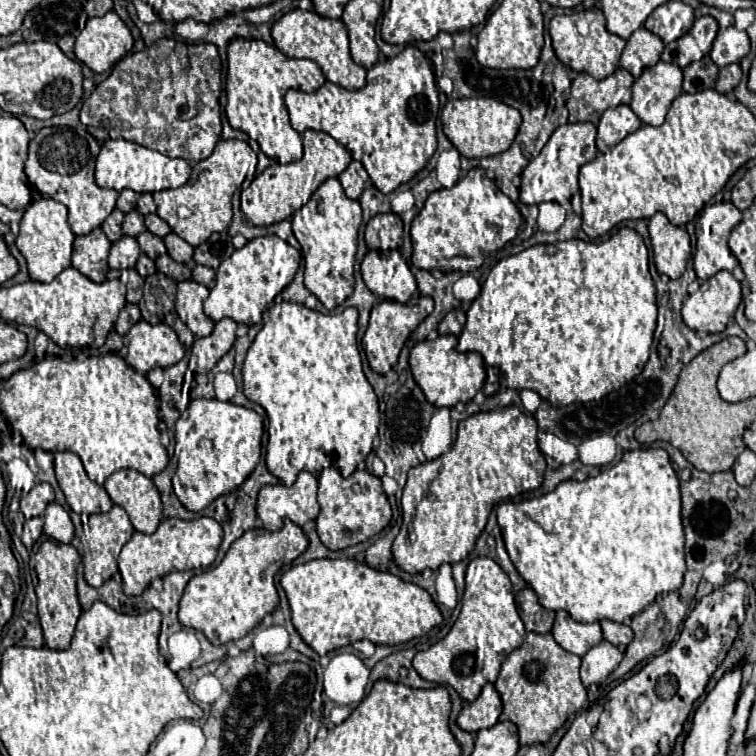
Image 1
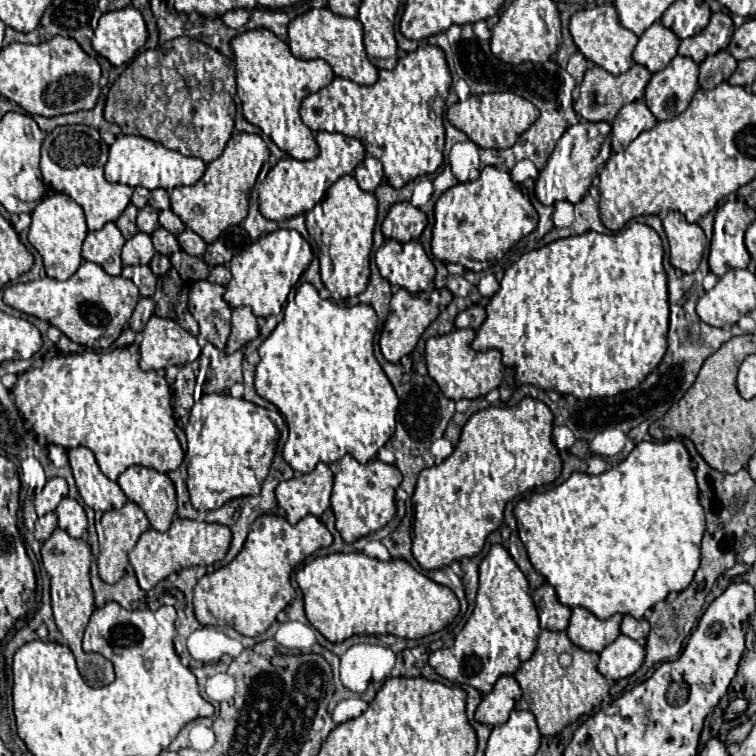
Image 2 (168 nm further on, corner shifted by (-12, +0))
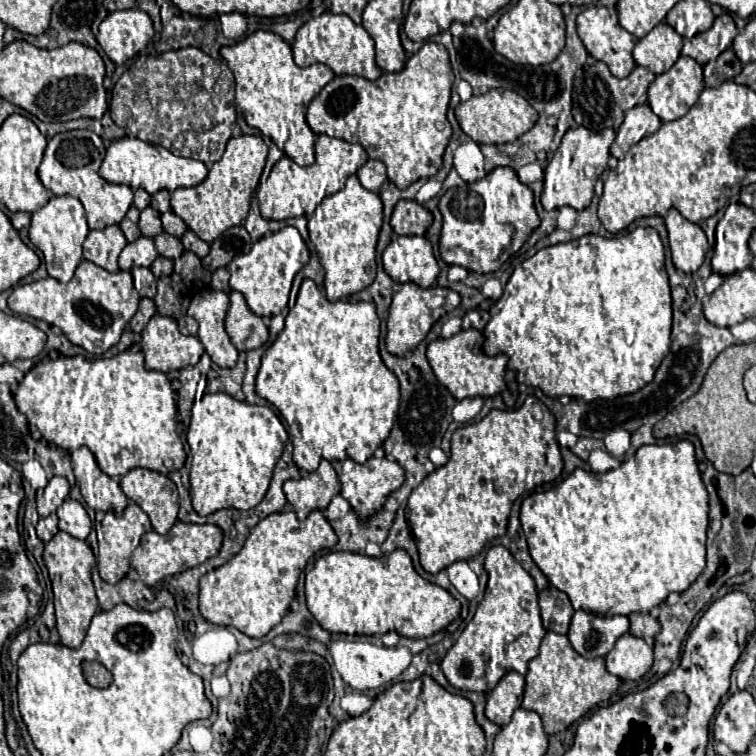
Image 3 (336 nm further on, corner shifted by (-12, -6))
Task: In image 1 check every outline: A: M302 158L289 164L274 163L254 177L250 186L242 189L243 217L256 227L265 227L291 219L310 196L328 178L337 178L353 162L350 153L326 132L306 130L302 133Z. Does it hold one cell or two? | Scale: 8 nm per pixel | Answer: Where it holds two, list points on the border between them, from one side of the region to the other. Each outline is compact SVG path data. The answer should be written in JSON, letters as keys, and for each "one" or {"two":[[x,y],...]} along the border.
{"A":"one"}

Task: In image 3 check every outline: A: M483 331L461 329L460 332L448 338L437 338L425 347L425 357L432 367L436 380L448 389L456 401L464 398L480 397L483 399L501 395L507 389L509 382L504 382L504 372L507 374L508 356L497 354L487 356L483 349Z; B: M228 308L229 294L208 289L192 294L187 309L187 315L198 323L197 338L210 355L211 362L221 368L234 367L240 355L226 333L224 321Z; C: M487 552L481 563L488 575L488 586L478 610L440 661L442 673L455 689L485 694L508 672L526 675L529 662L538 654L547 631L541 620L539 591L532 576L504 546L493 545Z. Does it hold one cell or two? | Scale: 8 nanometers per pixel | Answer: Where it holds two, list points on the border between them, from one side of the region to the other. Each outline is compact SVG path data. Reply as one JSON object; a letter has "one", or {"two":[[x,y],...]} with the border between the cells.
{"A":"one","B":"one","C":"one"}

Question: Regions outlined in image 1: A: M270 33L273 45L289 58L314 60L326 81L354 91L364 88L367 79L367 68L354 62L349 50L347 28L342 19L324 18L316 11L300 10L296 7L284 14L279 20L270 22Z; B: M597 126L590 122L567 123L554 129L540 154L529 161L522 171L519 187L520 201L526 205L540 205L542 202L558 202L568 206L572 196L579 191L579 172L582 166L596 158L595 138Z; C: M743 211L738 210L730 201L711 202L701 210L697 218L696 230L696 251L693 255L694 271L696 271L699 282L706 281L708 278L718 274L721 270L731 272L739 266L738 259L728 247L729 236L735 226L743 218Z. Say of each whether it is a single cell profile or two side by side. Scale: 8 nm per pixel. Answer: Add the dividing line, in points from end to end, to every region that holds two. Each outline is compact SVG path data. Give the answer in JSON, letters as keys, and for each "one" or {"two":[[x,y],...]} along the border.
{"A":"one","B":"one","C":"one"}

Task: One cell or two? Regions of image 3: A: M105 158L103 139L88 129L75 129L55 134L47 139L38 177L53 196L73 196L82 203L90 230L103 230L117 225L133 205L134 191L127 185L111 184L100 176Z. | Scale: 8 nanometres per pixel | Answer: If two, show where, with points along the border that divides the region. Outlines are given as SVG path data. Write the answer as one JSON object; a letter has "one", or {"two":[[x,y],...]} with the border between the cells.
{"A":"one"}

